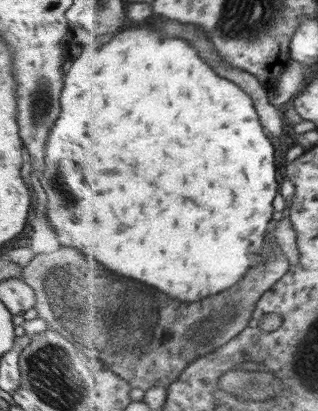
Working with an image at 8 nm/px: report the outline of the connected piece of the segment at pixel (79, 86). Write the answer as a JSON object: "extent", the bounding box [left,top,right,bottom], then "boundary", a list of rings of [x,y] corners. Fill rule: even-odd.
{"extent":[38,21,280,301],"boundary":[[[120,21],[112,31],[109,41],[102,46],[84,46],[82,53],[66,67],[64,88],[60,96],[60,114],[48,136],[45,149],[45,170],[40,172],[42,178],[38,178],[50,200],[46,204],[46,214],[54,224],[53,236],[58,234],[61,246],[80,248],[86,254],[86,258],[90,260],[98,258],[108,268],[124,276],[132,276],[142,282],[148,282],[152,286],[160,286],[160,290],[180,300],[202,301],[212,294],[217,295],[229,288],[236,288],[252,268],[273,256],[269,251],[268,254],[264,254],[264,259],[260,259],[262,248],[266,244],[266,228],[274,220],[272,216],[276,212],[274,200],[280,194],[280,180],[278,180],[280,170],[278,170],[278,156],[276,156],[278,150],[266,134],[255,99],[243,87],[234,84],[228,78],[222,78],[214,70],[214,66],[202,60],[200,52],[188,40],[160,40],[160,32],[152,30],[150,26],[128,28],[122,34],[116,30],[120,30]],[[64,158],[72,158],[74,166],[80,166],[82,180],[84,180],[84,186],[90,188],[90,196],[86,198],[72,196],[60,172],[60,162]]]}

